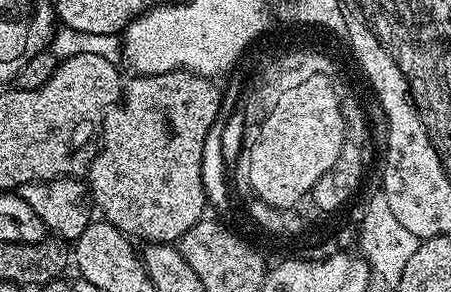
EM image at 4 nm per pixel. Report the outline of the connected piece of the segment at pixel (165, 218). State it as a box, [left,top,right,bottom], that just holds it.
[87,71,223,244]

